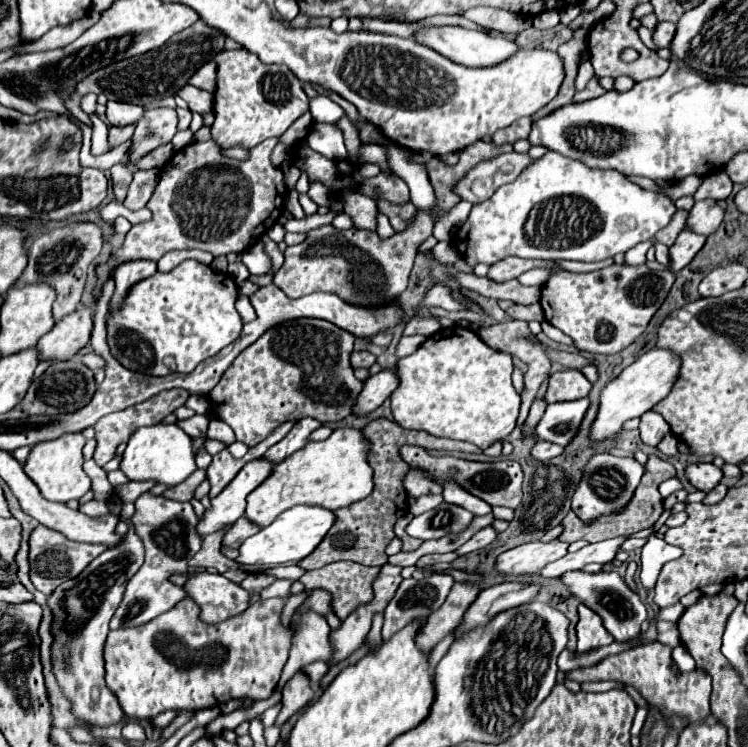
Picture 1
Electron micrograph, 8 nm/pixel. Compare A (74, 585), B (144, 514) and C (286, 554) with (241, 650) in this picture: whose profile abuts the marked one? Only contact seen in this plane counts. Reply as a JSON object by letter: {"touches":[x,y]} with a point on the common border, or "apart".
{"A":{"touches":[105,679]},"B":{"touches":[157,615]},"C":"apart"}

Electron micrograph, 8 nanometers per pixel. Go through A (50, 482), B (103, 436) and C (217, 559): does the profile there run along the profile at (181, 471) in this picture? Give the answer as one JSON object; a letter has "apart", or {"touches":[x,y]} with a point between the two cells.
{"A":"apart","B":{"touches":[141,427]},"C":"apart"}

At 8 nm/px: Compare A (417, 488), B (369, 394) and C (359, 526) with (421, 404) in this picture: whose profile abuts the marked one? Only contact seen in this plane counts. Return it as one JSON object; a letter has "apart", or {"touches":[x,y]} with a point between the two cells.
{"A":"apart","B":{"touches":[397,383]},"C":{"touches":[437,436]}}

